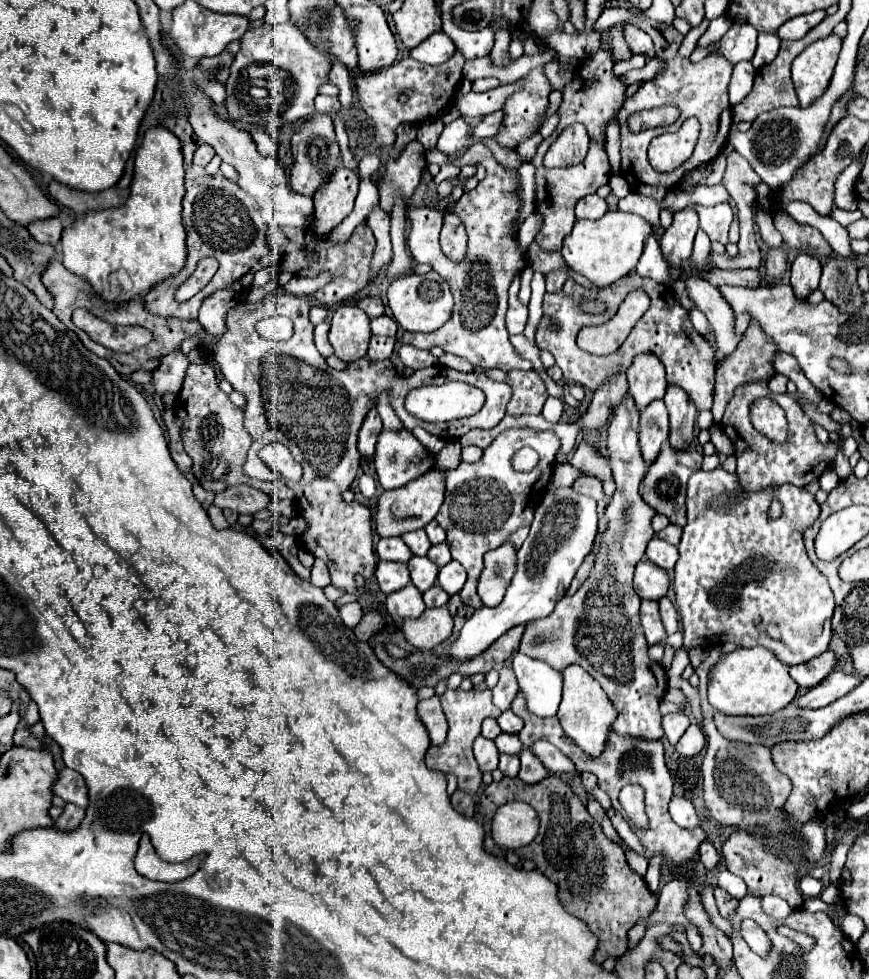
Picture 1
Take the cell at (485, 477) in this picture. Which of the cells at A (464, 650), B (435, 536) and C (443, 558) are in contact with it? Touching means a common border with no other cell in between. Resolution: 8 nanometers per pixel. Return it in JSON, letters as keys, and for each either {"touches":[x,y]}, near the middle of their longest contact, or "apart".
{"A":{"touches":[535,510]},"B":{"touches":[442,528]},"C":{"touches":[449,549]}}

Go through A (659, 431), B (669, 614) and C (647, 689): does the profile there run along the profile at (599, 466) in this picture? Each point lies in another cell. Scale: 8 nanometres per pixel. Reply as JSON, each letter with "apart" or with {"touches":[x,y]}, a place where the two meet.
{"A":"apart","B":"apart","C":{"touches":[610,468]}}

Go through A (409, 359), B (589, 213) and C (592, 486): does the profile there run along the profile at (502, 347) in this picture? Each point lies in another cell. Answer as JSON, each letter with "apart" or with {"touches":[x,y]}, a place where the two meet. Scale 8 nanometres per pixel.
{"A":{"touches":[415,347]},"B":"apart","C":"apart"}

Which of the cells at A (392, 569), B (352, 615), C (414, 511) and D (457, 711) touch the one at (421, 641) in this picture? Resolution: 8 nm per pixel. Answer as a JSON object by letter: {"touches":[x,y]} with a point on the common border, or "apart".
{"A":"apart","B":"apart","C":"apart","D":"apart"}

